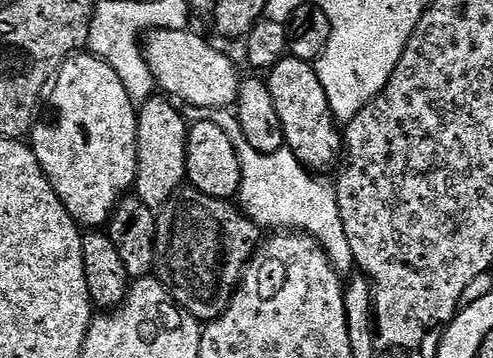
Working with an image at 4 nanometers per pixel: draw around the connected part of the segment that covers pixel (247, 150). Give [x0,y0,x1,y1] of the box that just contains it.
[230,128,355,276]

